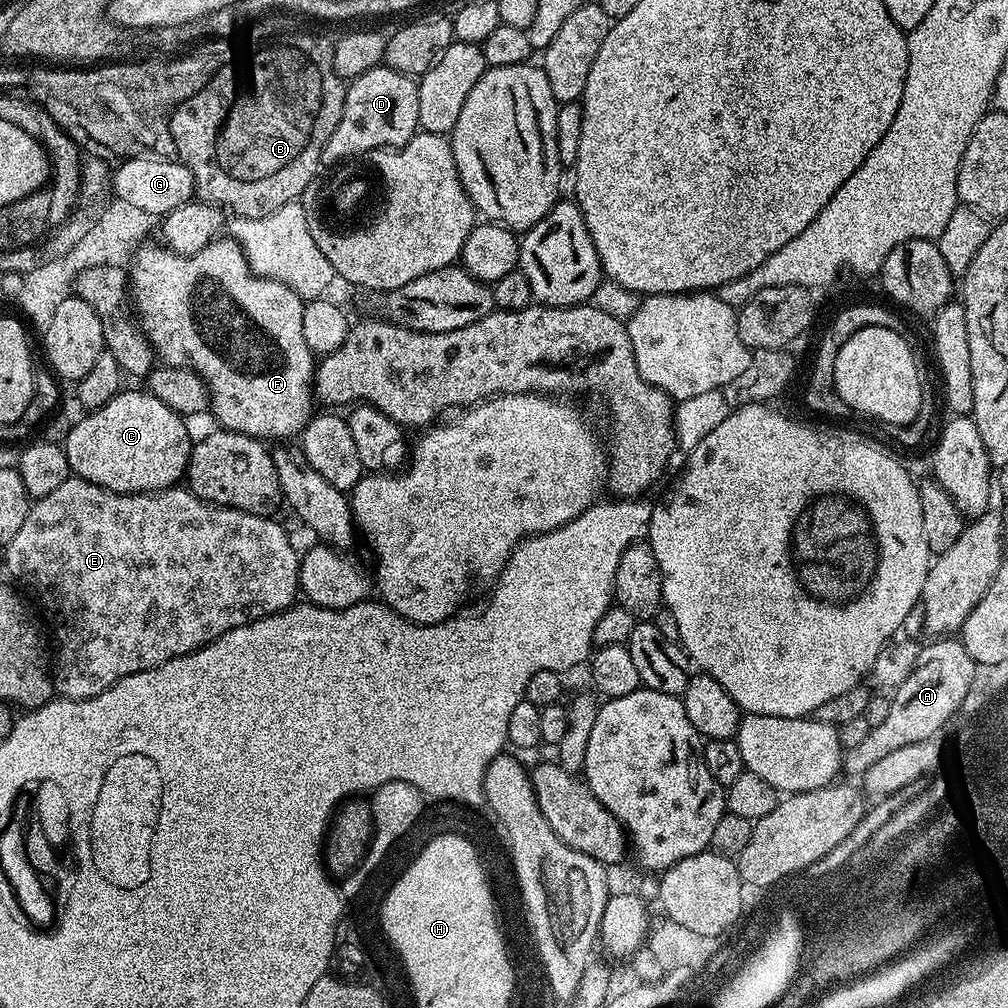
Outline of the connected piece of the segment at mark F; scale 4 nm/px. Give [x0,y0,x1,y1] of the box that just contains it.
[130,238,314,442]

